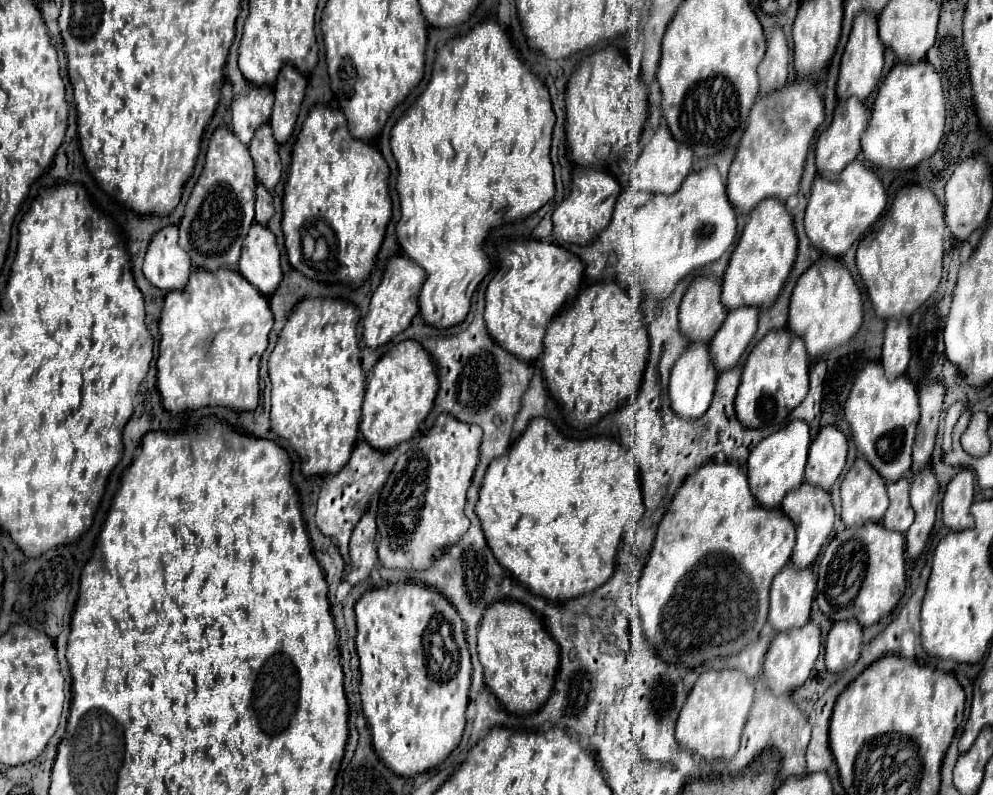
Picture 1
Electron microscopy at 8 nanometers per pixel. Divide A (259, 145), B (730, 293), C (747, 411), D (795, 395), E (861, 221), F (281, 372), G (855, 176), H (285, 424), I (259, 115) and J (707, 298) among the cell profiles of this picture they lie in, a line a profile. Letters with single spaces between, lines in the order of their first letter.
A
B
C D
E G
F H
I
J

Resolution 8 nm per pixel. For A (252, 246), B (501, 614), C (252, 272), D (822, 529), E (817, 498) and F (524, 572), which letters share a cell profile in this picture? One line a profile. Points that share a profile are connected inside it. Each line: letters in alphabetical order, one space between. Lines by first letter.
A C
B
D E
F

